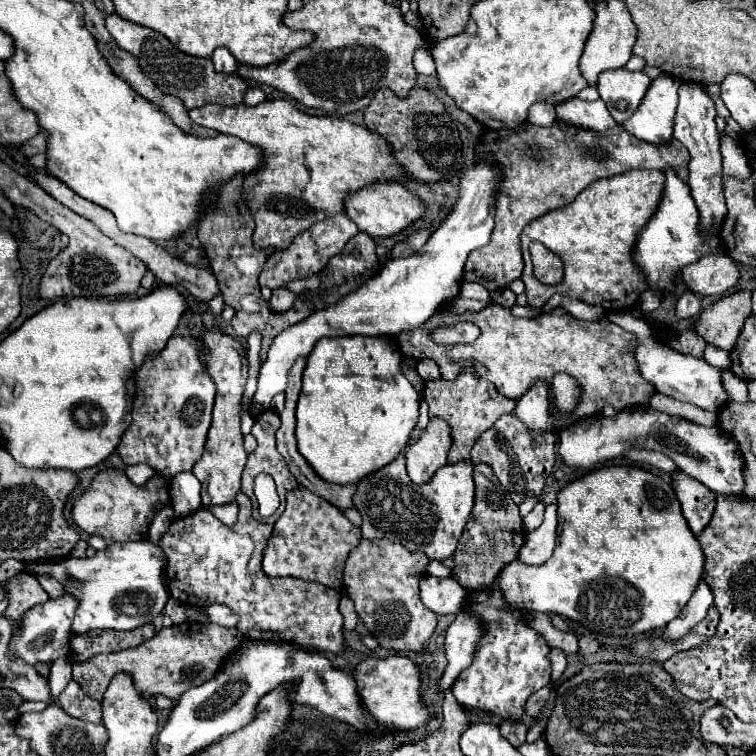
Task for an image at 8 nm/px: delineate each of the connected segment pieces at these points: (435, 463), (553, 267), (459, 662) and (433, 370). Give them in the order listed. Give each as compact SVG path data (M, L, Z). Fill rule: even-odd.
M430 421L422 437L406 449L408 477L416 485L424 485L432 479L436 469L446 465L446 455L452 445L450 427L444 421Z
M530 243L530 253L535 277L545 284L558 284L563 279L564 264L556 253L548 253L542 243Z
M460 611L456 615L456 621L446 631L444 647L446 647L448 667L440 679L440 685L438 685L440 691L450 689L456 677L460 675L460 671L464 671L472 663L472 653L480 637L482 637L480 621Z
M422 359L417 363L417 372L420 373L420 377L424 381L434 381L434 379L440 379L440 371L438 371L438 365L431 359Z

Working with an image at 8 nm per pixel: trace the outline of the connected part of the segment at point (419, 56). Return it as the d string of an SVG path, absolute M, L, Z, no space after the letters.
M422 47L420 51L414 53L414 69L422 75L430 75L434 77L436 73L436 65L434 65L434 57L428 53L426 47Z

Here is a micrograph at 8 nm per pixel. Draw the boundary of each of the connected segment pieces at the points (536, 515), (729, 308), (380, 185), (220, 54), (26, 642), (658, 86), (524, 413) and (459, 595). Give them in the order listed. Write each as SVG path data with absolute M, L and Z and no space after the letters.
M538 501L536 507L524 517L524 529L526 529L528 533L534 531L534 529L538 529L538 527L542 525L542 521L544 521L544 509L546 509L546 505L544 505L542 501Z
M736 291L708 305L694 323L694 333L708 345L730 351L740 335L744 321L752 315L752 293Z
M374 181L358 191L350 193L350 197L344 199L344 213L358 225L360 231L366 231L372 237L390 237L402 229L406 229L410 223L418 221L424 213L424 205L416 195L406 191L398 181Z
M216 47L214 55L212 55L212 61L214 61L214 67L220 73L230 73L230 75L236 73L236 67L238 67L236 59L232 57L232 53L226 47Z
M64 591L58 599L48 599L42 605L32 607L24 613L20 627L12 633L10 639L10 657L20 659L28 665L52 663L58 657L68 657L70 653L70 625L74 621L74 613L78 609L78 599L72 593Z
M662 73L652 81L642 105L622 127L646 143L668 143L674 137L674 117L680 81Z
M536 381L520 399L516 405L516 411L520 421L524 421L528 427L534 429L546 429L552 431L550 415L548 415L548 387L544 381Z
M432 575L420 577L420 599L434 613L456 615L462 609L466 591L454 579L440 579Z

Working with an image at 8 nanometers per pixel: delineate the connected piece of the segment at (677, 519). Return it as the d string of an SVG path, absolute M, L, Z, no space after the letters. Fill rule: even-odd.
M602 467L596 471L590 471L588 475L568 483L556 499L558 505L558 545L554 547L552 557L542 563L540 567L524 567L520 561L514 561L510 565L506 565L506 569L500 573L500 585L502 585L502 593L506 593L506 601L510 601L510 605L522 605L526 611L542 611L542 613L558 613L564 615L572 621L578 621L580 625L590 625L590 631L600 631L600 633L610 633L612 637L622 637L622 635L630 635L630 633L644 633L650 629L658 629L664 627L666 623L670 623L674 617L678 617L680 609L688 603L688 599L694 593L694 587L698 583L698 579L702 577L702 569L704 569L704 553L694 537L694 533L690 531L680 503L676 499L674 489L664 483L658 475L640 469L640 467Z

